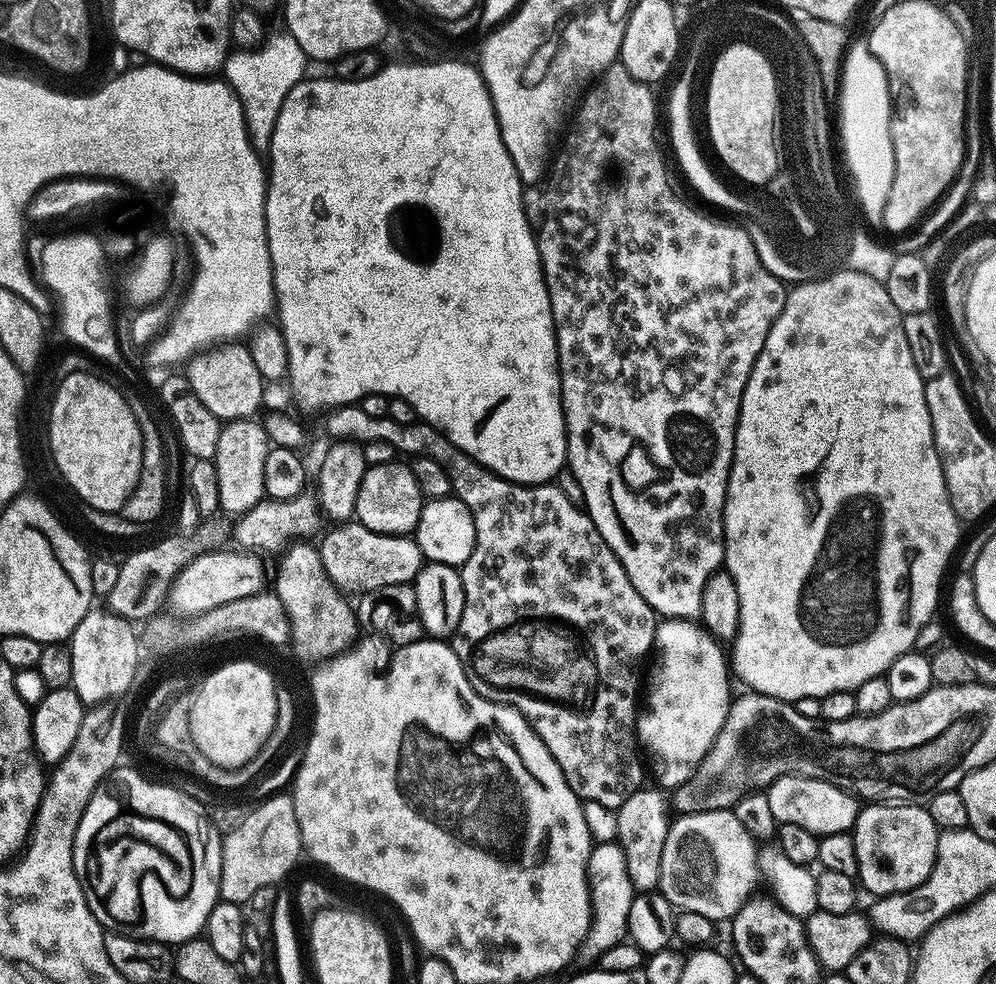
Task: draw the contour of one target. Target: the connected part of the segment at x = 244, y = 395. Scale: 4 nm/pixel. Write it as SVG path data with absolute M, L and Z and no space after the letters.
M224 342L200 351L204 352L189 362L186 375L194 394L202 398L202 406L206 406L206 410L221 422L255 417L264 400L266 381L258 374L258 366L254 366L250 350L240 342Z

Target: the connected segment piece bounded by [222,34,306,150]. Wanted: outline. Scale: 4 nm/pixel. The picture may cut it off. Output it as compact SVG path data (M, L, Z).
M287 34L269 35L260 47L233 51L224 61L222 76L240 100L253 148L263 150L271 145L274 126L278 122L282 102L286 102L286 94L290 94L290 90L305 79L304 64L306 57L302 46L298 46L296 39Z

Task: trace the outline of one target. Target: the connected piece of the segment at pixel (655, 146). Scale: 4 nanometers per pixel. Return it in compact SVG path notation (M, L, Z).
M619 62L611 64L598 77L595 83L585 91L578 107L575 109L574 119L571 121L571 124L573 123L572 129L570 129L571 124L567 129L567 132L569 132L568 137L564 140L564 149L561 150L560 157L558 157L558 152L554 160L554 172L556 168L556 200L554 196L554 202L548 205L546 222L542 222L542 226L538 229L536 245L540 251L540 265L544 271L544 281L548 287L548 297L552 307L552 321L556 327L556 353L560 359L560 401L564 407L564 426L568 430L568 459L566 464L572 470L575 478L577 478L579 485L582 486L582 494L584 495L583 507L586 509L588 517L594 522L598 534L602 534L606 546L610 546L610 550L614 550L618 562L622 562L630 582L634 582L634 590L638 590L638 594L642 594L642 598L646 598L646 602L651 606L653 612L664 618L696 618L699 617L700 607L702 606L702 586L706 584L708 579L717 572L724 562L724 499L728 489L730 466L734 458L736 419L740 413L742 394L746 390L746 382L750 378L750 370L754 370L754 362L758 362L756 350L762 350L762 346L766 346L766 334L770 334L770 326L774 326L776 320L772 317L772 314L758 314L756 304L742 304L742 300L738 300L738 284L726 284L724 248L714 248L714 222L717 217L712 214L703 216L698 209L691 208L686 201L679 200L672 193L672 184L668 181L667 170L664 169L664 156L660 153L659 142L656 141L656 100L652 97L652 92L653 89L649 85L642 83L640 80L635 80L630 74L630 70L626 70L626 66Z

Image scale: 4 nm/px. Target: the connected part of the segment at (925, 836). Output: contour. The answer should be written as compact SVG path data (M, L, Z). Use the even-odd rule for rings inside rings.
M868 802L856 813L856 823L851 829L854 854L858 854L858 884L869 892L869 897L893 896L899 892L914 890L930 874L936 861L938 838L941 831L934 818L930 818L927 807L920 804L893 804L891 802Z

